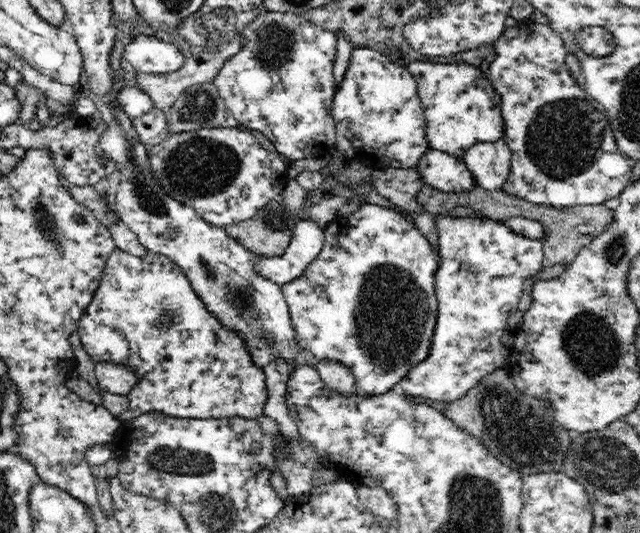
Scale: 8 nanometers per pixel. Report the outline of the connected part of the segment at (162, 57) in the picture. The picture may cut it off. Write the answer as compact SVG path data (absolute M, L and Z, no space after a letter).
M149 33L124 46L122 60L134 72L170 74L182 68L186 57L172 43L161 41L157 33Z

